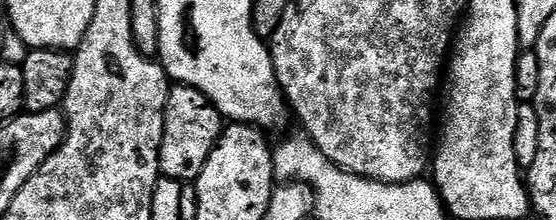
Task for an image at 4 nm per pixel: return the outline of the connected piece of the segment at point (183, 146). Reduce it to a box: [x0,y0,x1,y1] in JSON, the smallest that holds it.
[159,86,223,181]

